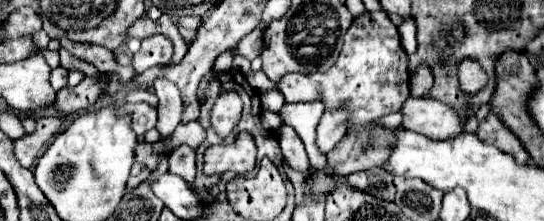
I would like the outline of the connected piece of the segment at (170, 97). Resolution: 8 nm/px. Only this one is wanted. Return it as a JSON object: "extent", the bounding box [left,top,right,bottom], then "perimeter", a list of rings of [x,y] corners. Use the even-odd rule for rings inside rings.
{"extent":[154,79,182,139],"perimeter":[[[156,79],[154,81],[156,97],[158,97],[158,125],[156,129],[160,131],[160,137],[166,139],[174,133],[176,125],[180,123],[182,117],[182,99],[178,93],[178,87],[166,79]]]}

